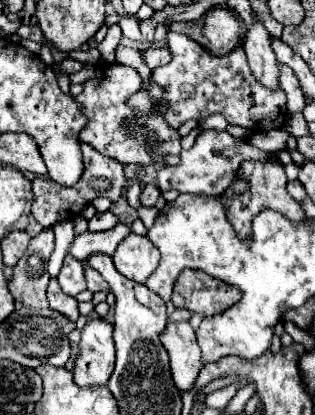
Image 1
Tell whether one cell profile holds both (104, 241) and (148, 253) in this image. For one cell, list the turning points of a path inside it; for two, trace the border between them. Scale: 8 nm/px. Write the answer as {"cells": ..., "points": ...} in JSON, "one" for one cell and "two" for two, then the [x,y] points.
{"cells":"two","points":[[112,257],[120,242],[128,234],[132,233]]}

